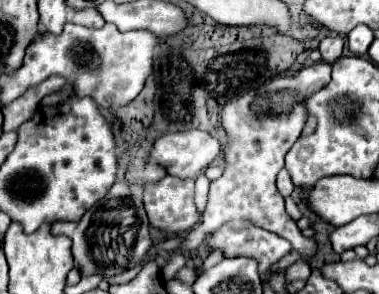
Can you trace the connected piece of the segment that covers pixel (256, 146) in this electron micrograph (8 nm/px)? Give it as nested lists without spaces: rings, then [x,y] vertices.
[[[316,62],[304,66],[300,72],[296,72],[296,76],[282,80],[286,86],[282,82],[278,86],[278,80],[274,82],[272,78],[270,84],[250,90],[240,98],[228,100],[222,114],[222,126],[228,134],[226,170],[222,178],[210,182],[208,204],[202,214],[202,222],[188,234],[184,234],[180,250],[198,248],[210,232],[230,220],[250,220],[252,224],[286,238],[302,258],[310,258],[316,254],[318,242],[306,238],[296,226],[296,222],[288,216],[284,208],[284,198],[276,190],[276,174],[284,168],[284,156],[304,128],[304,100],[328,84],[330,72],[332,66],[328,62]]]

